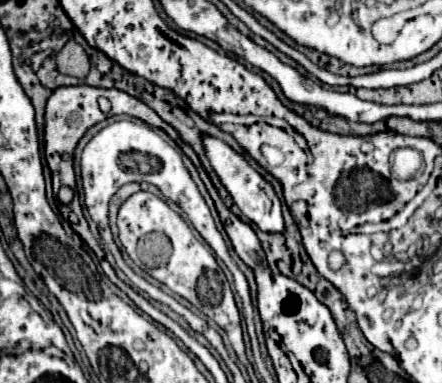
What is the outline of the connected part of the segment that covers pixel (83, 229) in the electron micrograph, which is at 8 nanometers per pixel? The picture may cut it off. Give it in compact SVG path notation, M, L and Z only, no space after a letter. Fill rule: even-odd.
M83 213L76 214L79 221L75 224L72 224L73 230L83 239L89 249L96 255L99 261L103 261L105 253L100 247L98 241L94 238L91 233L87 220L84 217Z

